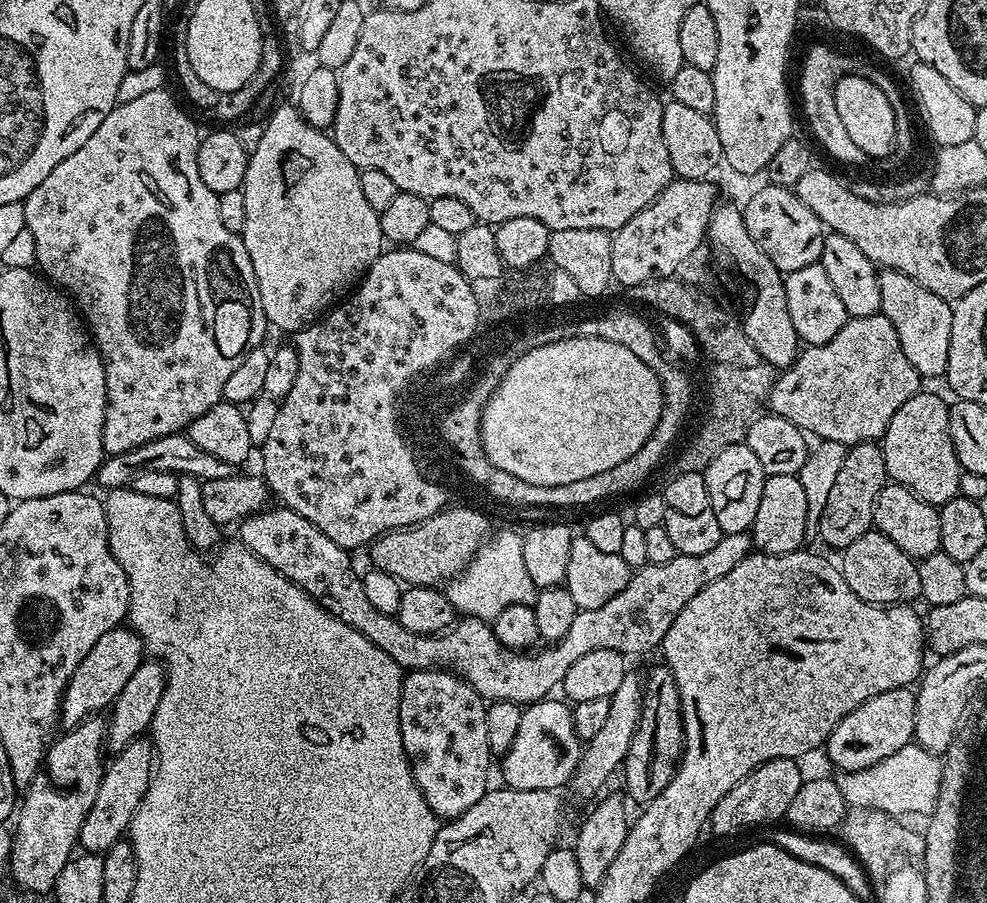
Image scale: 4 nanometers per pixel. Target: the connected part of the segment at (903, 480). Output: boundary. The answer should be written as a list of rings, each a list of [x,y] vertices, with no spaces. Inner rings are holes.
[[[927,390],[918,391],[890,418],[890,426],[882,437],[889,481],[906,486],[918,498],[937,506],[960,495],[962,469],[950,438],[949,407],[949,401],[942,397]]]

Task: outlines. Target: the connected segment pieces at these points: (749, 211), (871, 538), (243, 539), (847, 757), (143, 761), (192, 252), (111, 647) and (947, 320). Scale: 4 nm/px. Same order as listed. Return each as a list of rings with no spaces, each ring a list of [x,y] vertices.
[[[771,184],[764,186],[742,206],[743,221],[746,222],[750,238],[754,238],[758,248],[781,274],[802,270],[802,266],[819,264],[826,229],[818,214],[814,214],[806,202],[798,199],[793,189]]]
[[[875,530],[862,534],[862,538],[850,542],[842,550],[844,556],[838,560],[840,572],[846,578],[846,586],[862,598],[862,602],[871,604],[906,604],[911,605],[912,600],[921,599],[920,583],[918,582],[918,564],[912,557],[906,554],[886,534]]]
[[[269,506],[263,512],[241,520],[238,531],[239,543],[245,544],[255,556],[274,566],[274,570],[294,582],[294,586],[298,586],[312,600],[317,600],[331,616],[346,622],[346,626],[353,628],[359,636],[374,642],[382,654],[390,654],[402,670],[417,672],[442,668],[468,681],[486,702],[514,702],[521,706],[549,699],[555,693],[552,691],[563,685],[566,670],[570,670],[578,658],[593,650],[618,650],[625,658],[640,656],[655,648],[657,651],[663,645],[666,630],[670,630],[674,618],[682,614],[686,602],[690,602],[698,590],[706,590],[710,582],[718,582],[718,578],[730,574],[730,570],[734,570],[734,566],[738,566],[738,562],[742,562],[742,558],[746,558],[754,548],[748,532],[721,535],[718,546],[714,546],[714,550],[706,550],[706,554],[678,554],[670,558],[670,562],[648,563],[644,568],[635,569],[628,585],[618,590],[610,602],[594,610],[579,609],[570,630],[566,630],[561,640],[549,643],[533,654],[528,650],[502,646],[491,623],[473,616],[457,619],[447,632],[435,636],[423,636],[406,630],[395,615],[374,610],[366,598],[364,581],[358,572],[356,576],[356,568],[348,557],[351,556],[349,549],[326,538],[314,522],[302,518],[302,514],[294,510]]]
[[[911,687],[886,690],[862,706],[855,708],[834,730],[826,741],[828,760],[840,772],[866,770],[884,758],[890,758],[902,746],[913,743],[916,734],[916,693]]]
[[[141,738],[130,742],[112,759],[107,761],[104,777],[98,786],[98,798],[94,798],[94,806],[90,806],[86,822],[82,822],[78,844],[85,852],[103,854],[122,839],[152,781],[154,749],[151,739]]]
[[[160,88],[150,93],[139,95],[130,102],[117,103],[115,108],[102,118],[102,126],[70,154],[70,158],[62,158],[49,176],[44,179],[23,200],[26,210],[24,227],[27,235],[32,235],[36,243],[36,260],[39,271],[55,287],[63,290],[74,301],[95,345],[104,360],[106,374],[106,414],[102,442],[108,456],[126,454],[154,438],[166,438],[175,432],[183,433],[194,418],[206,414],[215,404],[224,400],[224,387],[230,374],[250,354],[250,350],[261,347],[265,343],[264,331],[269,331],[268,319],[262,314],[262,298],[258,294],[258,278],[254,278],[254,266],[250,266],[250,254],[246,254],[243,239],[237,233],[226,230],[222,226],[222,217],[218,214],[218,193],[210,190],[206,182],[202,182],[202,174],[198,174],[198,150],[202,132],[184,113],[185,105],[179,99]]]
[[[111,628],[109,632],[102,634],[102,638],[94,642],[90,654],[86,654],[86,658],[78,662],[78,670],[74,670],[70,682],[64,687],[59,723],[65,729],[77,728],[83,720],[95,717],[100,711],[103,713],[118,698],[118,694],[122,694],[122,686],[126,686],[126,681],[134,675],[134,670],[138,670],[145,656],[140,635],[131,628]]]
[[[880,268],[879,273],[878,290],[882,290],[880,312],[894,322],[894,330],[898,330],[898,342],[902,342],[902,351],[906,353],[910,366],[914,366],[921,378],[943,377],[948,370],[953,305],[926,290],[926,286],[918,286],[914,278],[906,278],[906,274],[898,270]]]

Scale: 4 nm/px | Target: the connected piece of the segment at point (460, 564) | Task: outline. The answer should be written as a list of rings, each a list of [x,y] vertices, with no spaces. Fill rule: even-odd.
[[[445,507],[443,512],[426,518],[421,524],[382,534],[370,545],[371,567],[385,572],[405,585],[440,586],[455,580],[476,557],[476,551],[489,539],[488,520],[476,508]]]

